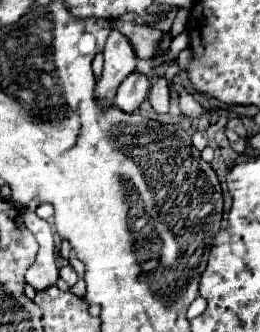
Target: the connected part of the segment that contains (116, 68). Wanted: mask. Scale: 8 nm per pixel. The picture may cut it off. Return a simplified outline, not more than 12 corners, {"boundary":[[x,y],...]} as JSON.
{"boundary":[[119,30],[105,44],[103,74],[95,86],[101,110],[135,70],[137,56]]}

